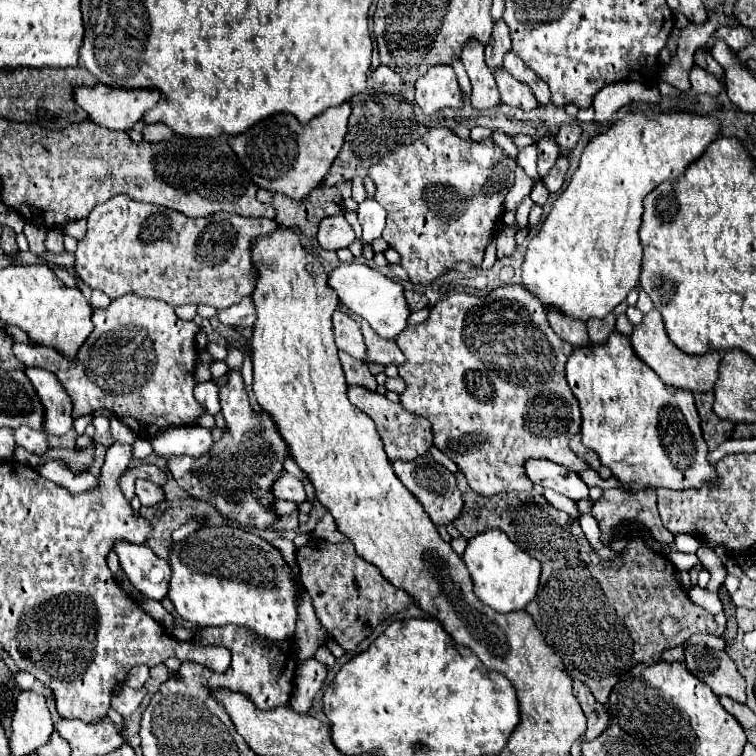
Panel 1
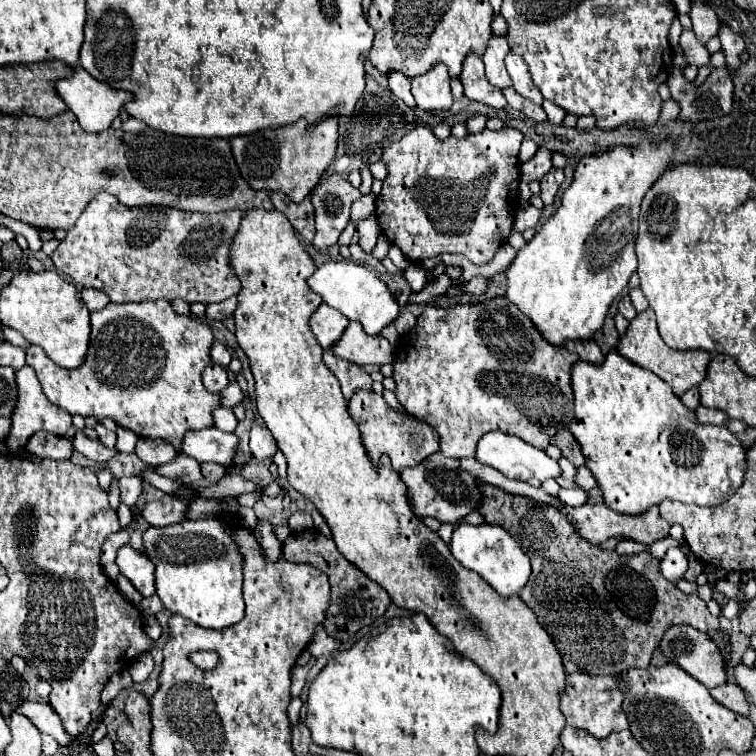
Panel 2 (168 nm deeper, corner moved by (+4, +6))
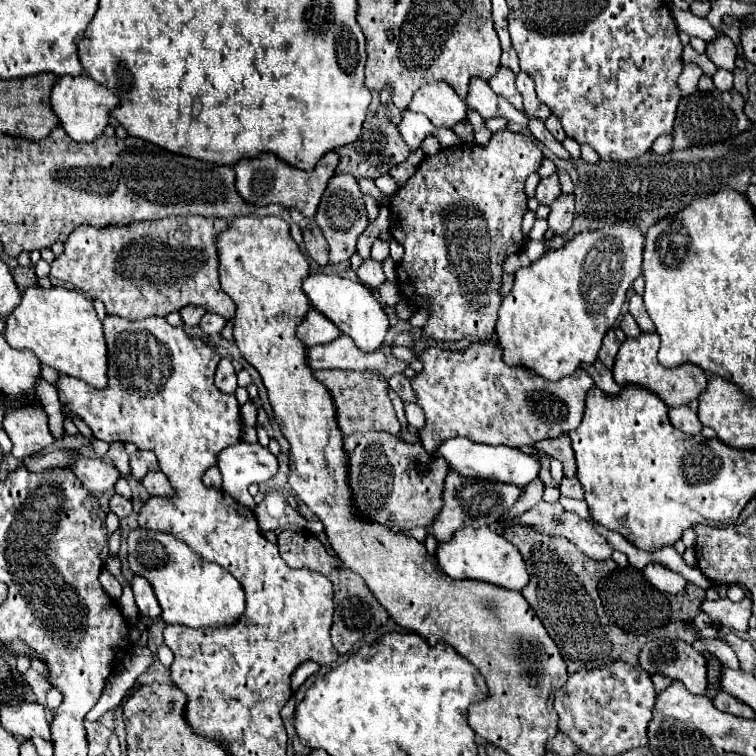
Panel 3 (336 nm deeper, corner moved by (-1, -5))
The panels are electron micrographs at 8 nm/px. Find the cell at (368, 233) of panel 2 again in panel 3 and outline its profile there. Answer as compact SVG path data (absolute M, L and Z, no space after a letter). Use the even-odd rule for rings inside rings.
M372 258L364 260L364 264L358 268L356 274L358 274L358 280L370 290L378 290L378 286L386 282L386 276L382 272L382 264Z

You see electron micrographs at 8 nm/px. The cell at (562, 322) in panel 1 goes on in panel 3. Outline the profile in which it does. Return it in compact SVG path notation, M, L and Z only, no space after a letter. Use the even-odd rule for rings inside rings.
M596 360L594 364L584 364L582 368L594 378L594 384L596 384L596 388L598 388L602 394L606 394L606 396L610 396L610 398L614 398L614 396L620 394L622 386L614 382L612 372L610 372L608 368L604 368L604 364L600 364L600 360Z

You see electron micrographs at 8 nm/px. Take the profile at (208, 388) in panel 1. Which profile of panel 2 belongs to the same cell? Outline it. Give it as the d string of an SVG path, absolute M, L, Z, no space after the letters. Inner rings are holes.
M209 363L203 371L203 385L209 393L219 393L221 389L225 389L229 383L229 377L227 377L227 371L225 367L221 365L215 365L215 363Z

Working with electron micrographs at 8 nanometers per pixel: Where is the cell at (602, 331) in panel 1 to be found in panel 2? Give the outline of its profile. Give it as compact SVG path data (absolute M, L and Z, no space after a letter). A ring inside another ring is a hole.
M607 317L605 319L605 325L593 335L595 343L601 347L603 353L607 353L609 349L613 349L617 343L619 343L619 335L615 331L615 325L613 325L613 317Z

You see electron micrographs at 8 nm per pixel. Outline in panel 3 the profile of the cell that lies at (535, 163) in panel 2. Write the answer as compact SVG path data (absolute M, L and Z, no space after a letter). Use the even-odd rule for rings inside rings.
M552 174L552 176L548 176L548 178L542 178L542 182L538 184L538 188L536 188L536 200L540 202L540 204L546 204L546 206L550 206L554 200L556 200L556 196L560 196L562 192L560 192L560 182L558 182L558 174Z

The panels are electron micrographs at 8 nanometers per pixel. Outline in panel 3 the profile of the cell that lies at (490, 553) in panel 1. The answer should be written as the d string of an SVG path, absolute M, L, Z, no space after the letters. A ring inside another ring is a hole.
M490 526L462 528L460 532L454 532L454 536L448 542L436 542L436 562L442 568L442 572L450 578L482 580L516 592L522 592L530 578L518 548L510 544L502 534L494 532L494 528Z

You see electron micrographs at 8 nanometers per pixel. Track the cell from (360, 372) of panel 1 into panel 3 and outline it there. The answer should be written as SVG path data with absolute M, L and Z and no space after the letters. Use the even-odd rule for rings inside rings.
M318 370L314 372L316 380L326 384L334 408L336 408L336 422L340 424L340 430L344 436L352 432L368 432L368 430L384 430L390 434L400 432L400 422L396 418L394 406L390 402L390 386L388 380L382 374L370 372L370 398L368 398L368 370L364 372L352 372L352 370Z

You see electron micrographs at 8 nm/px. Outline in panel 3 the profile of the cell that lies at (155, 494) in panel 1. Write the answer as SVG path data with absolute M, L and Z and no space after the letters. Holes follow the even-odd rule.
M112 494L110 498L110 510L118 516L118 518L126 518L132 514L132 500L120 496L120 494Z

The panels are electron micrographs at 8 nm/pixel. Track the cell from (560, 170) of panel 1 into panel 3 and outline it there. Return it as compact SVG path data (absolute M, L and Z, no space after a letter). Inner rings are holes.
M562 194L550 206L548 226L556 236L562 236L572 228L572 220L574 220L574 196L572 194Z

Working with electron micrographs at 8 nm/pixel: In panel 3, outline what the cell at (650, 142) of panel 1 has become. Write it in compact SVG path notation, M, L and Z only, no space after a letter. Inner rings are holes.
M616 220L616 224L608 224L600 230L594 230L594 232L582 232L578 234L574 240L570 240L562 250L552 250L552 252L546 252L540 260L536 260L532 266L528 268L520 268L516 272L516 280L514 280L514 288L510 290L510 294L502 300L502 306L498 310L498 326L496 326L496 334L498 334L498 344L502 348L502 360L508 364L508 366L522 366L522 368L528 368L530 372L536 372L538 376L542 376L544 380L560 380L568 374L572 374L578 366L582 364L592 364L596 358L598 358L598 350L600 350L600 344L602 344L602 338L604 334L614 326L620 310L622 310L622 304L626 300L626 290L630 288L630 284L642 274L642 246L644 246L644 236L640 234L640 230L636 228L636 224L628 222L628 220Z

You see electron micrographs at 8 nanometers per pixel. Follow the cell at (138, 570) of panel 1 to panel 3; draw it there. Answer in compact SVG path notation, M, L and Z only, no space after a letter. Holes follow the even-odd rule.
M136 576L132 580L132 592L134 592L136 606L144 616L148 616L152 620L160 616L160 606L158 606L158 600L156 600L148 580L142 580L142 576Z

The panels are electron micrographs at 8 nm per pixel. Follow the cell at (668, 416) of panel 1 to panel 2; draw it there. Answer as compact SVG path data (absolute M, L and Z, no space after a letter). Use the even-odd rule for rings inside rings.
M617 349L605 355L603 365L587 365L577 361L571 369L571 385L575 393L575 417L569 423L569 431L577 439L587 457L587 467L593 471L605 503L619 511L639 515L651 505L659 505L663 499L675 499L681 503L695 503L701 507L713 507L725 503L743 481L745 449L737 435L727 427L713 427L695 421L695 413L683 405L673 389L655 373L637 367Z

